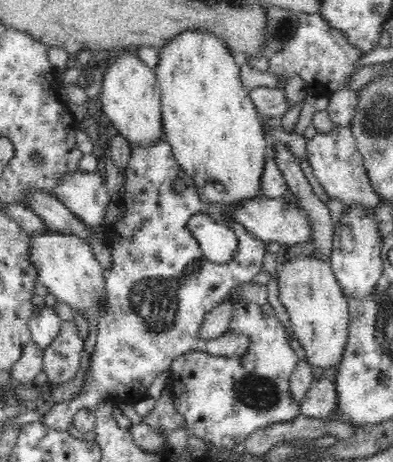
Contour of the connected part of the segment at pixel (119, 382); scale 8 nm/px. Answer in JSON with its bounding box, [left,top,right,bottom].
[44,138,266,425]

